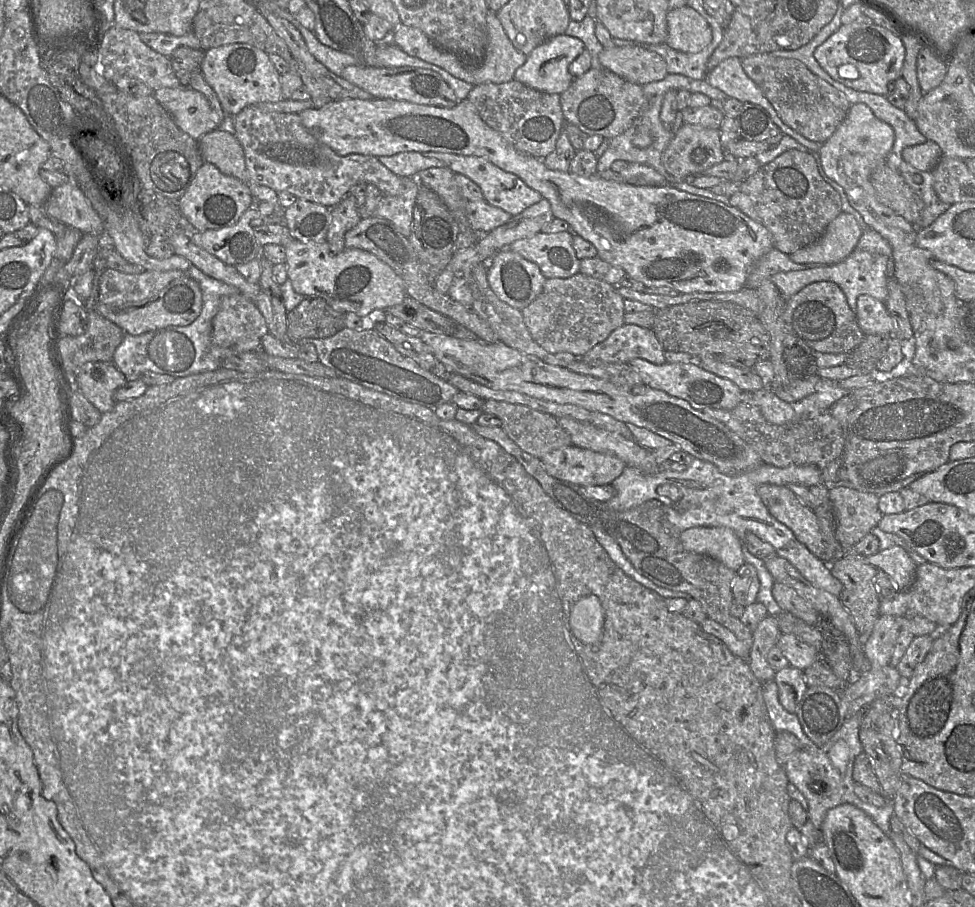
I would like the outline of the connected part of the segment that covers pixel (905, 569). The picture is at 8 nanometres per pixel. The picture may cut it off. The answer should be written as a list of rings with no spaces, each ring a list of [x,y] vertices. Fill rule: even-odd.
[[[900,546],[863,558],[877,570],[885,572],[898,590],[908,589],[914,580],[917,565],[908,552]]]

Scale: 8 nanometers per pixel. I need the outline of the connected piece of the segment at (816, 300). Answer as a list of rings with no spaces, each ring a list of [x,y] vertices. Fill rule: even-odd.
[[[830,281],[811,283],[785,300],[783,319],[787,330],[821,353],[849,353],[865,336],[858,326],[855,312],[851,310],[844,292],[836,283]]]

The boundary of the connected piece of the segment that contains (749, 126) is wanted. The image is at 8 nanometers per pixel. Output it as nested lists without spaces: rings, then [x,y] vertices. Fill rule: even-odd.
[[[750,102],[743,103],[735,122],[738,134],[745,140],[776,146],[785,135],[764,108]]]

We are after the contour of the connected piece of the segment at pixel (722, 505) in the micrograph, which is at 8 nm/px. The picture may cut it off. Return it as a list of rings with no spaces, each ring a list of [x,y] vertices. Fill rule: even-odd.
[[[842,455],[827,464],[822,470],[815,465],[776,467],[761,464],[753,470],[738,475],[724,474],[714,464],[698,458],[693,458],[683,472],[660,469],[654,474],[646,474],[635,467],[626,466],[622,474],[611,483],[616,491],[614,497],[605,503],[611,510],[623,512],[638,507],[647,501],[657,500],[661,502],[668,521],[681,532],[693,527],[726,527],[733,530],[742,541],[741,548],[745,563],[753,565],[757,571],[760,582],[757,601],[765,606],[770,616],[776,617],[782,611],[772,594],[775,581],[765,567],[764,561],[748,551],[744,544],[747,533],[753,533],[764,542],[771,544],[776,550],[777,556],[789,561],[814,587],[839,597],[843,585],[831,574],[827,563],[817,558],[797,540],[787,526],[769,513],[757,493],[757,487],[762,484],[777,486],[800,484],[809,488],[820,483],[829,489],[839,487],[837,481],[839,481],[838,472],[841,466]],[[682,501],[686,501],[682,505],[684,508],[688,508],[684,512],[678,510],[678,504]]]

